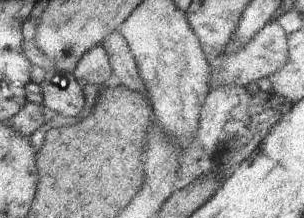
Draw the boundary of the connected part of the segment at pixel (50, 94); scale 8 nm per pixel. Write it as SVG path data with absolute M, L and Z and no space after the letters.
M73 74L66 75L68 85L65 88L59 87L52 81L43 80L40 83L43 94L43 105L56 111L58 115L64 113L68 117L76 117L82 113L86 97L82 91L82 84L74 78Z

